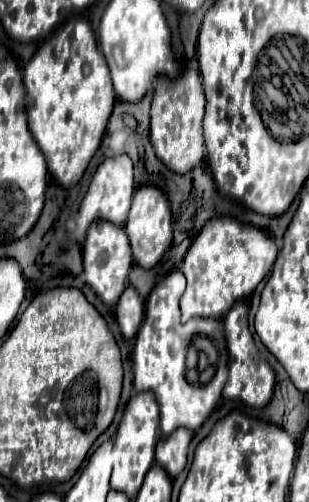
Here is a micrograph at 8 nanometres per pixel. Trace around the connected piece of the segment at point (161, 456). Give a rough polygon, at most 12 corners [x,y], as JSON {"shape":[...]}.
{"shape":[[183,427],[157,443],[155,463],[169,477],[185,469],[193,433]]}

